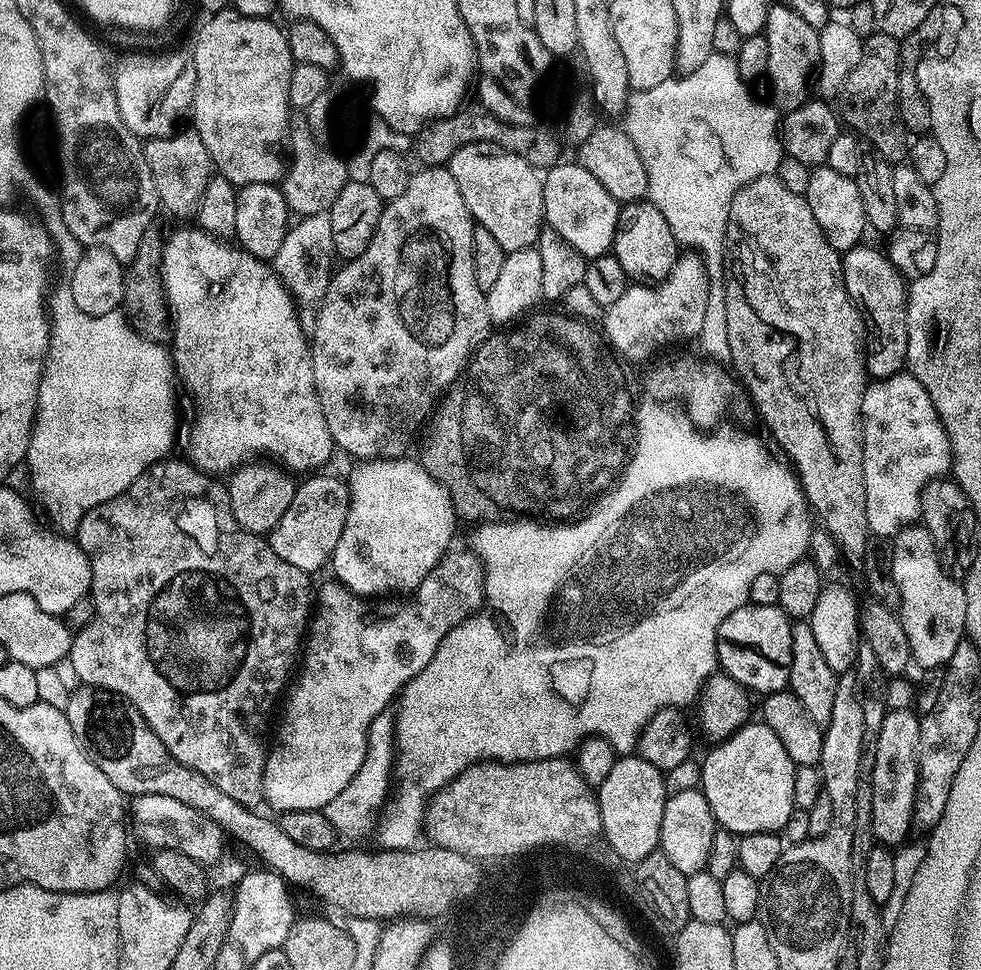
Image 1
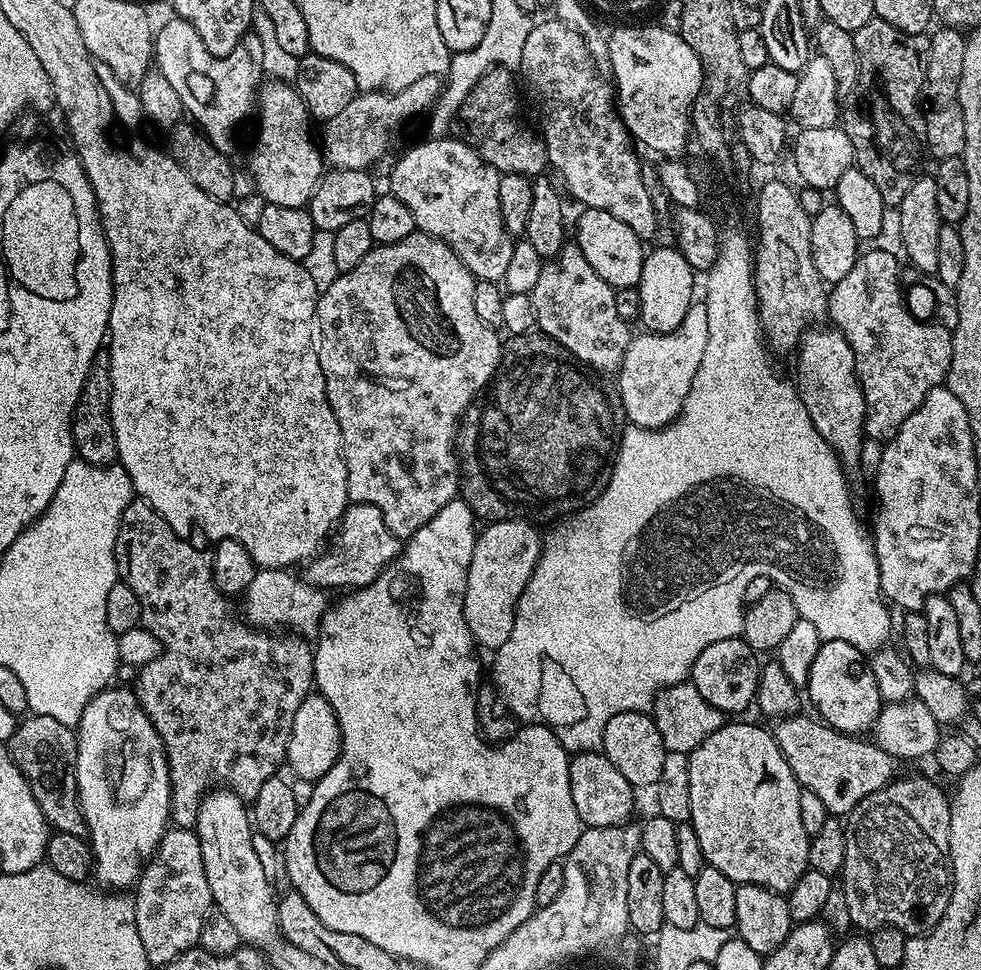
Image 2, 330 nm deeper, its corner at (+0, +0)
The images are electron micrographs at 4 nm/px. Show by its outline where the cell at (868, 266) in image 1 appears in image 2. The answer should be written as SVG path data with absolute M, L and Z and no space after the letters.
M882 250L861 251L856 257L850 274L837 284L831 285L828 293L827 319L844 336L856 356L856 371L861 388L864 390L864 434L869 441L887 442L902 430L902 422L922 406L922 398L930 390L941 387L947 378L951 366L954 336L937 322L920 321L913 318L905 304L905 293L900 288L901 261L893 254Z

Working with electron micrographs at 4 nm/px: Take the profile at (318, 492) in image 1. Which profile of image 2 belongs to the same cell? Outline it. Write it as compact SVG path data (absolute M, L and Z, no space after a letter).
M349 503L330 543L319 555L307 561L302 576L309 584L325 590L365 588L370 582L377 580L381 572L400 555L401 551L401 537L388 529L378 506Z

